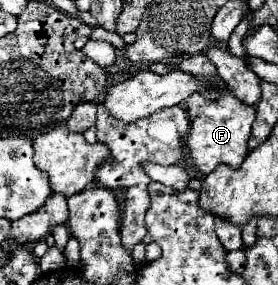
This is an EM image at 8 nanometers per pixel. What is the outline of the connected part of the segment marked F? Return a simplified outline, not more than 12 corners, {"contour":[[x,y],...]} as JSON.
{"contour":[[229,90],[187,100],[187,148],[207,176],[239,168],[255,108]]}

